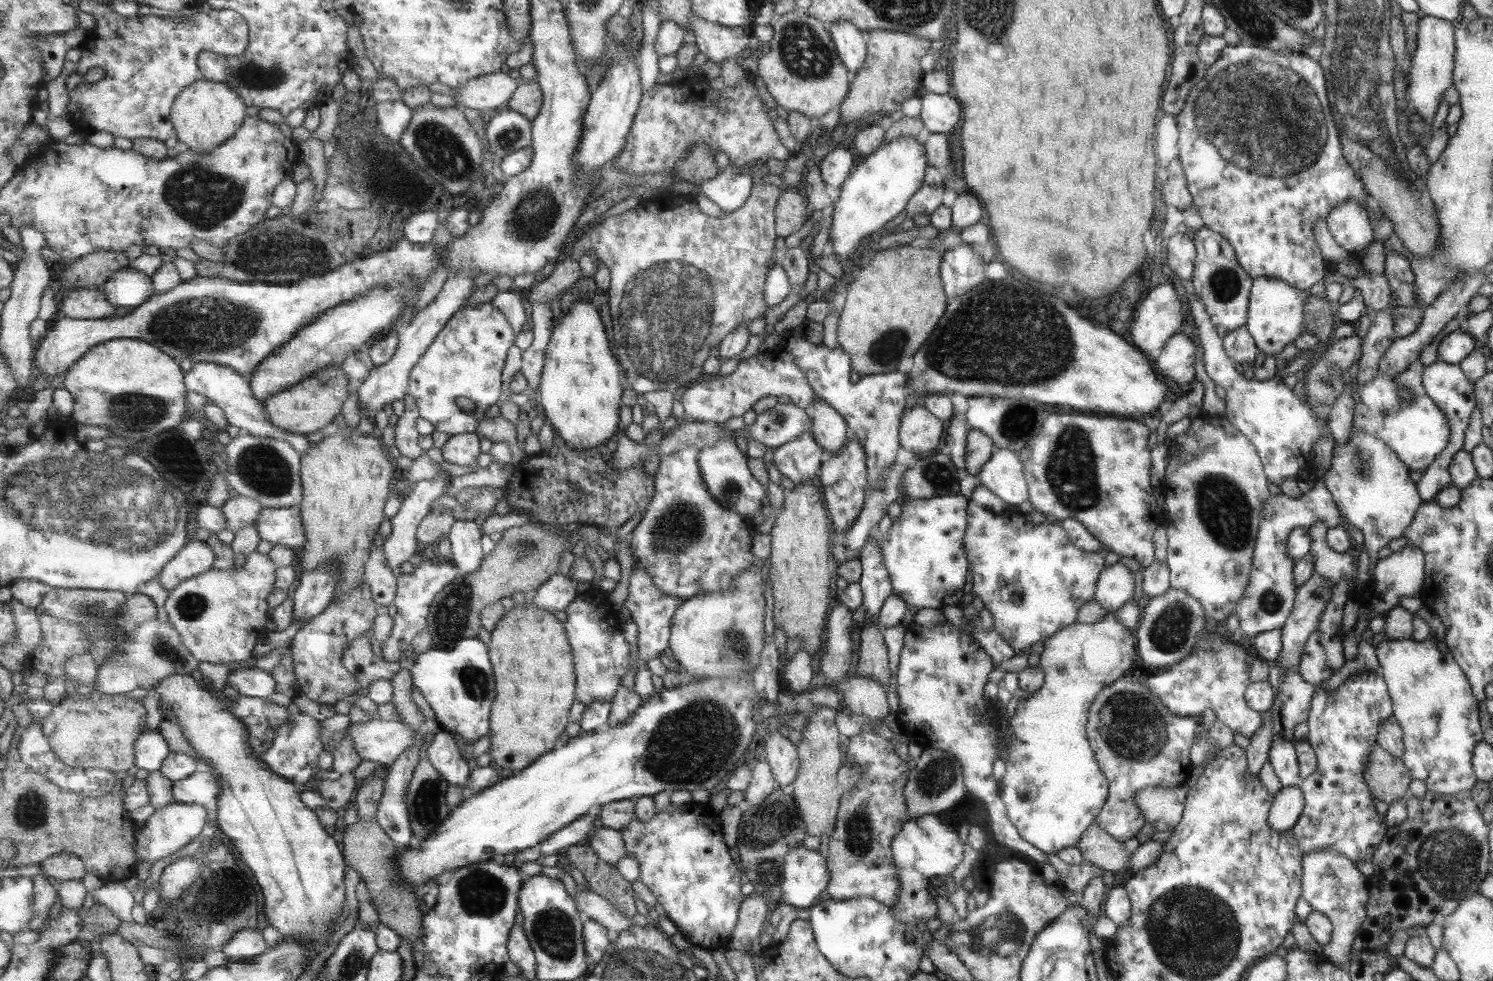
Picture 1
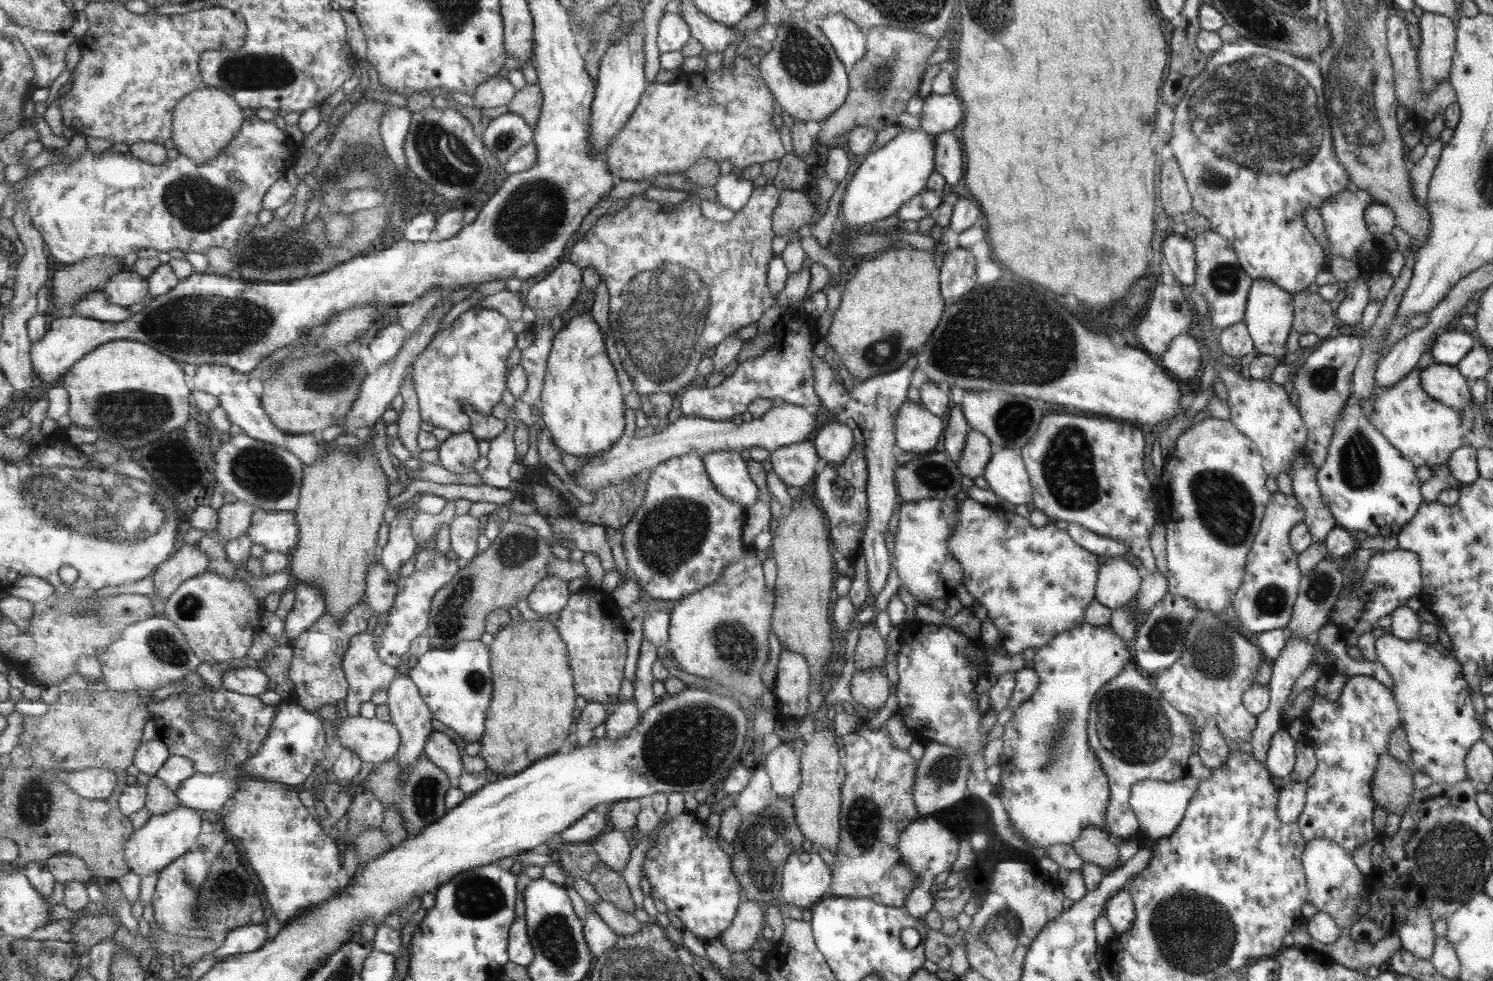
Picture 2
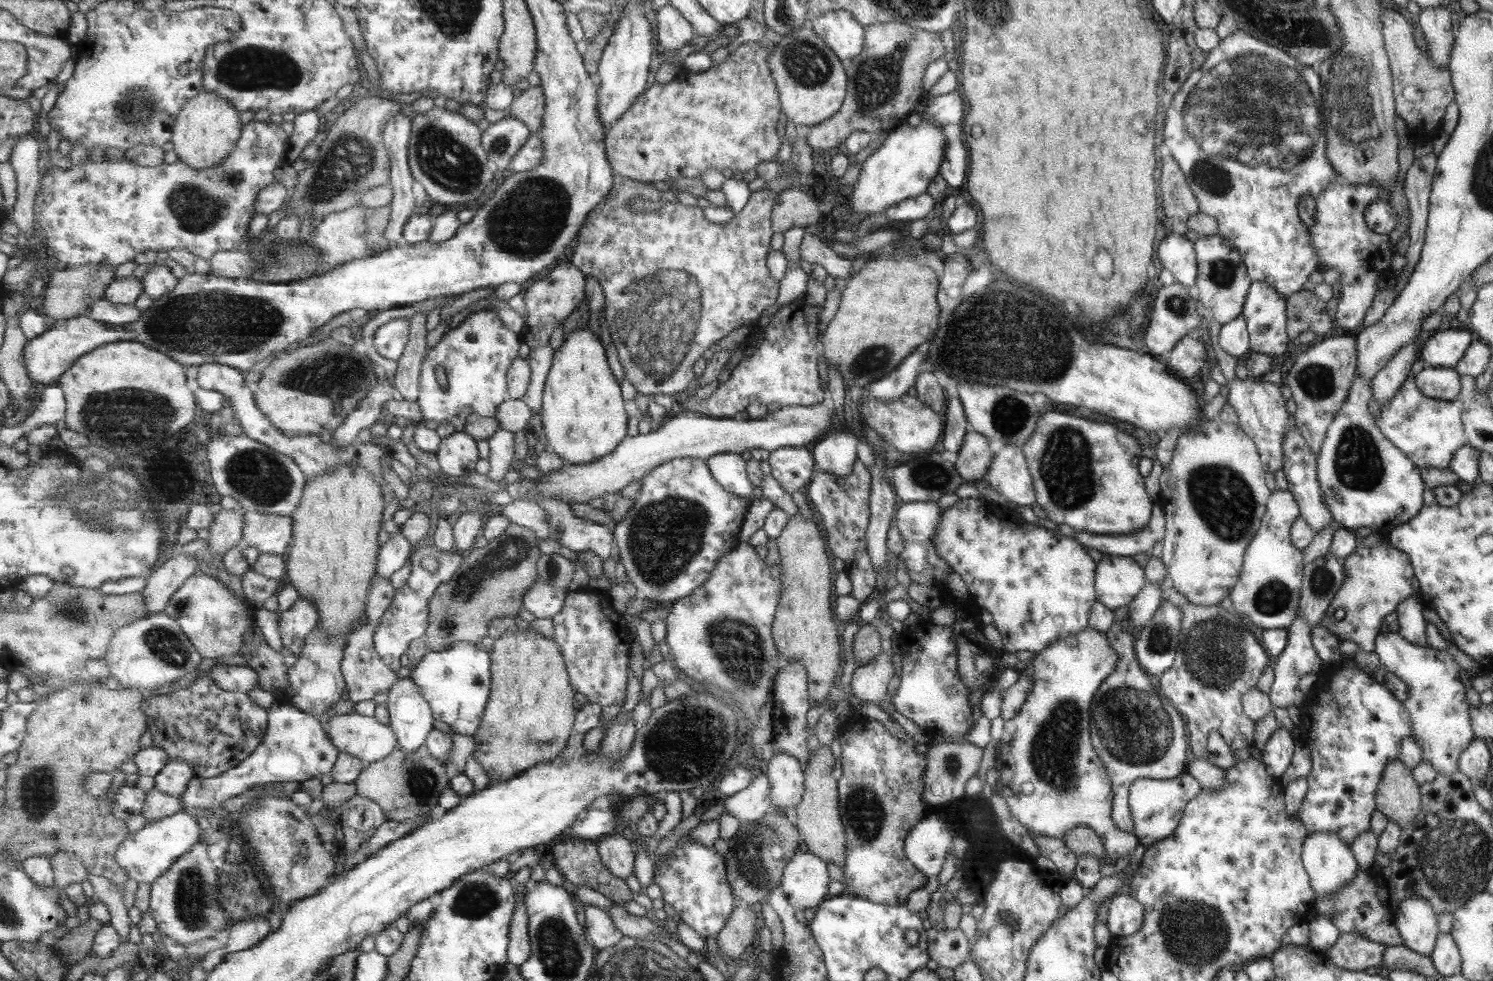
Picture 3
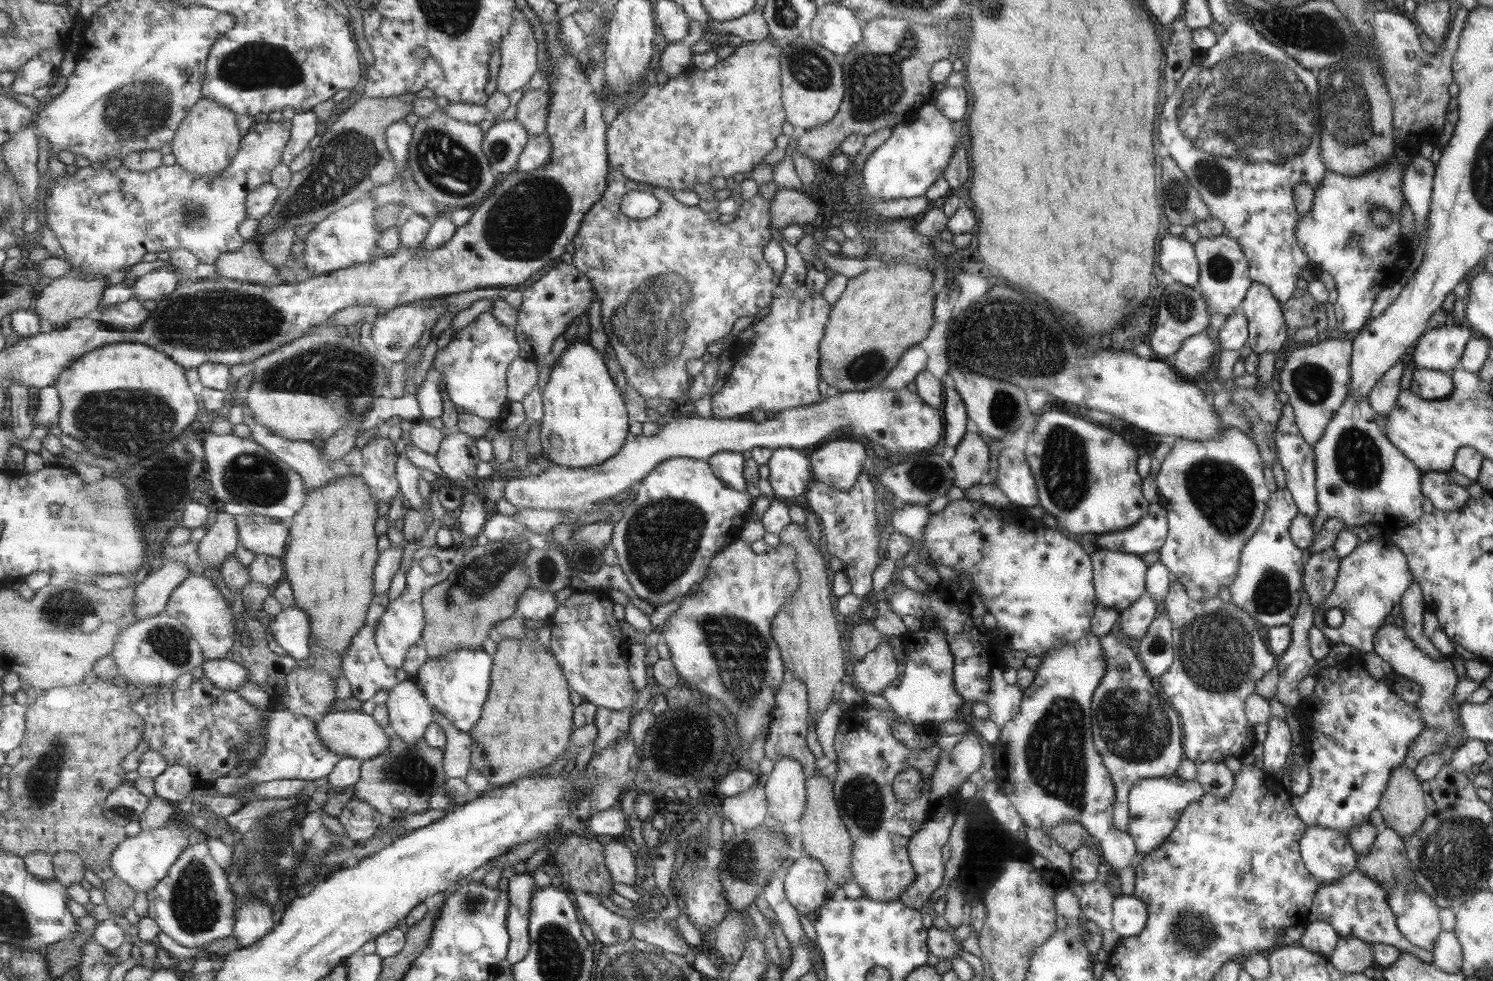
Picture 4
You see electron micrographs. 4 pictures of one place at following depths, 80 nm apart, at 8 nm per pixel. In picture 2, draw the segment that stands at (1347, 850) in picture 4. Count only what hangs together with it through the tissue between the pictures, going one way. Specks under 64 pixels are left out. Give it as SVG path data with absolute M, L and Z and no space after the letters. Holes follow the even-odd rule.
M1318 838L1306 842L1302 852L1302 867L1306 873L1309 890L1309 904L1319 912L1331 916L1341 935L1347 934L1359 920L1355 908L1359 902L1359 892L1365 884L1364 875L1352 861L1352 855L1342 846L1329 839Z

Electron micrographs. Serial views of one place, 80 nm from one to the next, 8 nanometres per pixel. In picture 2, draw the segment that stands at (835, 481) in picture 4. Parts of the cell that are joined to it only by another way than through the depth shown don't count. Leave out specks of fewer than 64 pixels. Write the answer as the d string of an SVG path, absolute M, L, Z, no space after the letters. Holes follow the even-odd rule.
M833 416L825 426L814 432L811 442L819 459L823 459L822 464L843 464L853 448L851 430Z

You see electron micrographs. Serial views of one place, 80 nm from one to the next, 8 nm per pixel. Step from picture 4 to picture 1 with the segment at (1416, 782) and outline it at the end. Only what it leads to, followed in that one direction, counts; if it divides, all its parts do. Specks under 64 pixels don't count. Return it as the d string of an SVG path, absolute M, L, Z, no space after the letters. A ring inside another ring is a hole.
M1376 743L1368 755L1365 781L1375 801L1389 805L1404 797L1413 777L1401 759L1391 756Z

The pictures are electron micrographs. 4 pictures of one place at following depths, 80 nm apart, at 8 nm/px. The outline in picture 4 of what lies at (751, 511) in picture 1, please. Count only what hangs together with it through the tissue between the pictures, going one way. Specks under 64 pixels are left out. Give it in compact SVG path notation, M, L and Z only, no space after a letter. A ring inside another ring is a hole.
M715 452L707 460L707 464L714 470L715 476L727 488L735 489L737 492L745 492L746 478L741 478L741 470L743 470L743 458L741 454L735 452Z

